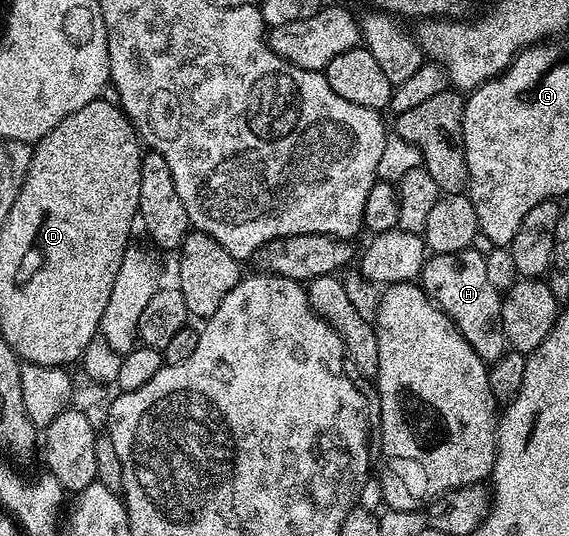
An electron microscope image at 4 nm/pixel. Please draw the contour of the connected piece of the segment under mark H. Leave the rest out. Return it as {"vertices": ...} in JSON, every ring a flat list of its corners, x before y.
{"vertices":[[470,245,455,252,431,253,424,258,418,282,431,302,457,325,461,337,473,345,477,357,490,365,499,360,508,350,505,329,501,325,501,292,489,282,487,257]]}

